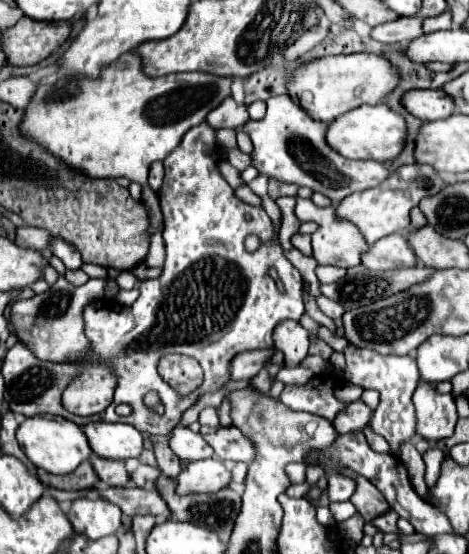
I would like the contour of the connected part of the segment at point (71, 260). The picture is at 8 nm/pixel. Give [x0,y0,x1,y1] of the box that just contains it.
[52,238,82,270]

